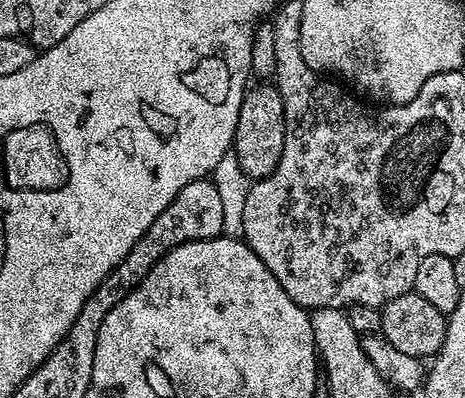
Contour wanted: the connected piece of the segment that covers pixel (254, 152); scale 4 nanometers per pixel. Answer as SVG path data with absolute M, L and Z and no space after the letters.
M254 83L247 88L244 99L240 103L240 115L236 119L236 135L232 151L238 157L244 175L251 179L270 177L272 171L280 163L280 155L284 155L284 99L280 95L277 84Z

